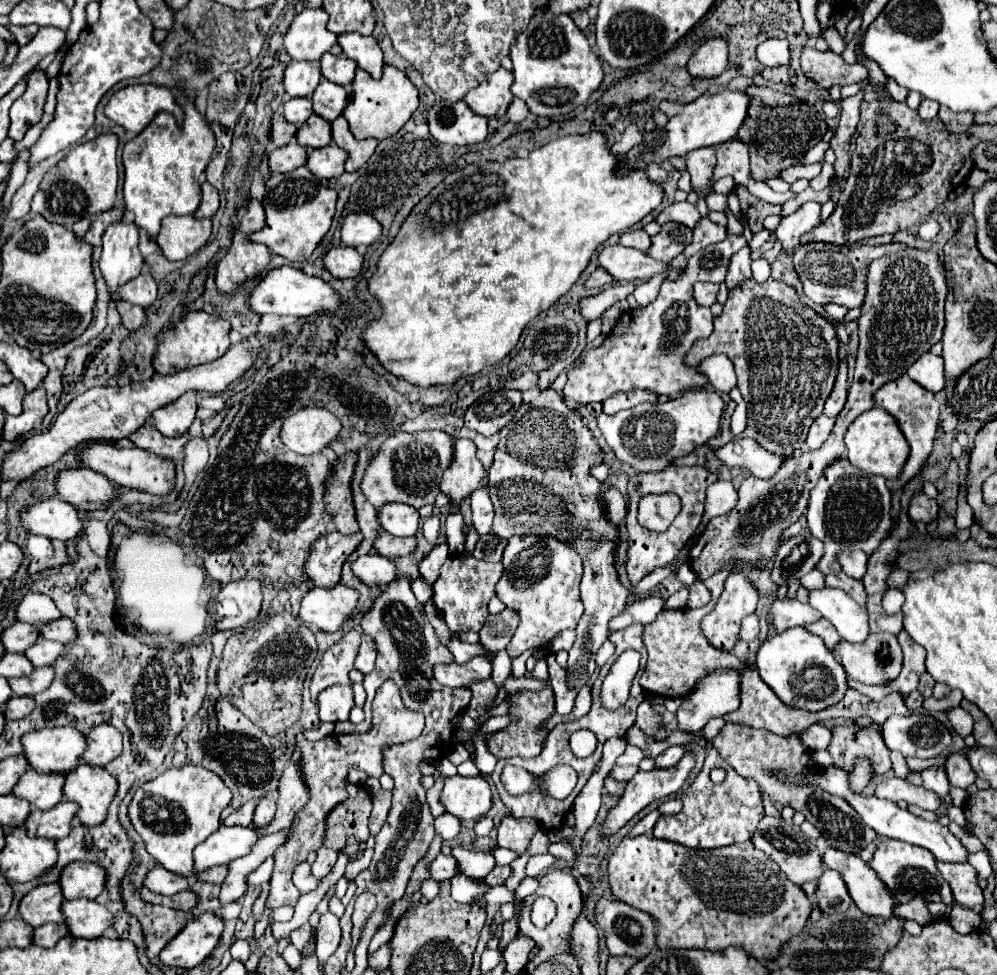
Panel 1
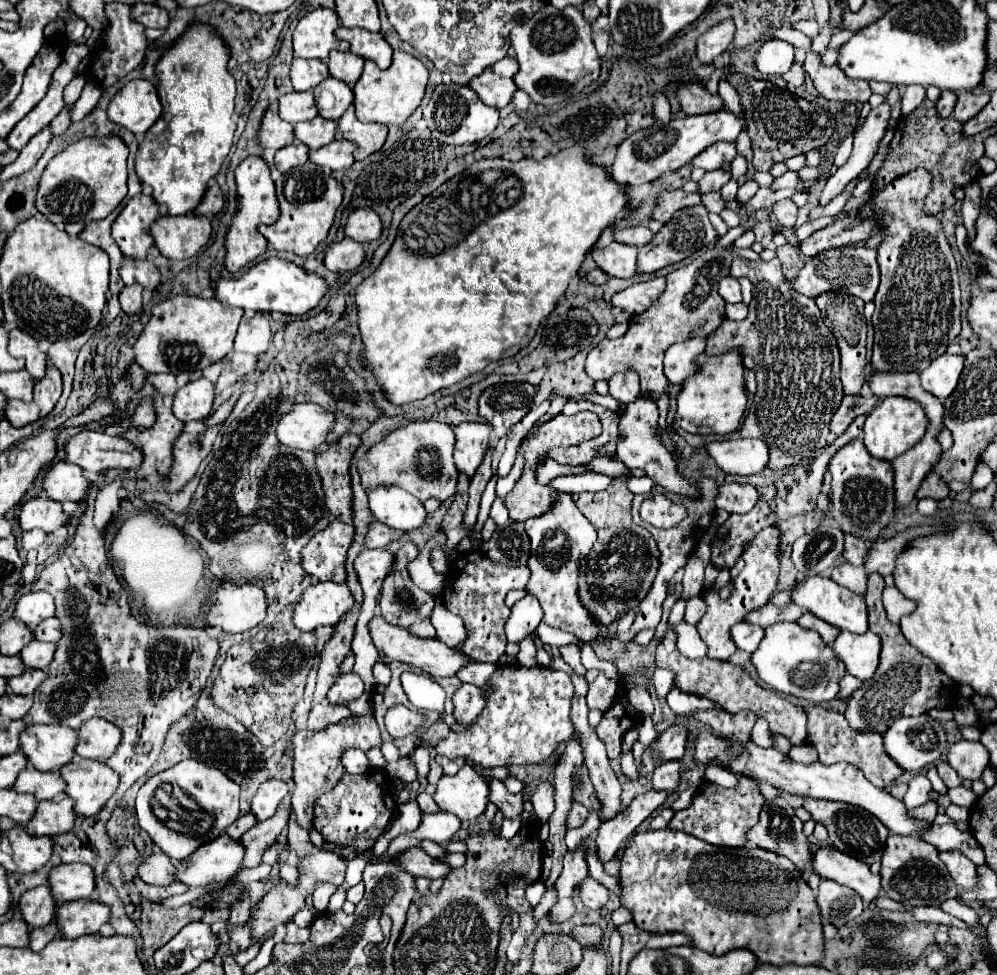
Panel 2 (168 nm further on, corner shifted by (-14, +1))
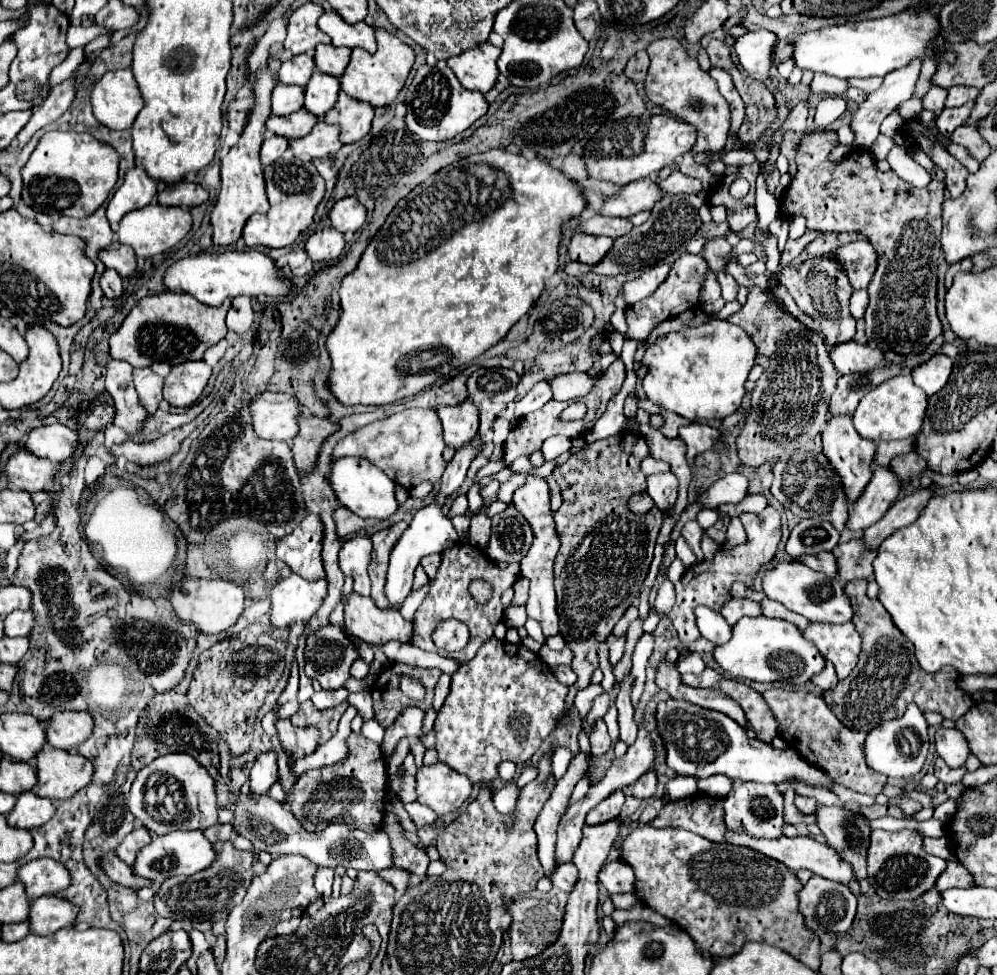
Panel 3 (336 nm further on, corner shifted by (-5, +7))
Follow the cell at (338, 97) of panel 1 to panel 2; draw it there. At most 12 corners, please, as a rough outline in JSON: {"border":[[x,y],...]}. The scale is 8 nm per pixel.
{"border":[[328,77],[314,89],[318,115],[338,121],[354,103],[346,83]]}

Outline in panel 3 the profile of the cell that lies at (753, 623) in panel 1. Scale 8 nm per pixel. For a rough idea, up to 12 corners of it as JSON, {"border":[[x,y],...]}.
{"border":[[697,605],[693,609],[703,639],[721,645],[731,627],[721,613]]}

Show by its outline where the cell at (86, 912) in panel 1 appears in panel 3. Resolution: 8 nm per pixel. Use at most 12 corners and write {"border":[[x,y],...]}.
{"border":[[61,897],[29,903],[29,931],[53,935],[75,921]]}

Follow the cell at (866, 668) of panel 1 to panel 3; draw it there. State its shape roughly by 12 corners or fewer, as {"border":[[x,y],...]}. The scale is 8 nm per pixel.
{"border":[[851,621],[809,623],[803,637],[845,679],[857,665],[861,637]]}

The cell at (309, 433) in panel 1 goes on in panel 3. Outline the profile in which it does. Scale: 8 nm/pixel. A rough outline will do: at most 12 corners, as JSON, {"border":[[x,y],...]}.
{"border":[[265,391],[251,401],[261,439],[291,441],[299,403]]}

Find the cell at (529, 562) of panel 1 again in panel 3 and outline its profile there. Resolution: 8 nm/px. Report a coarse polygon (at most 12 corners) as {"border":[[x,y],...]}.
{"border":[[527,477],[512,501],[535,539],[521,559],[527,613],[557,635],[553,561],[559,537],[545,479]]}

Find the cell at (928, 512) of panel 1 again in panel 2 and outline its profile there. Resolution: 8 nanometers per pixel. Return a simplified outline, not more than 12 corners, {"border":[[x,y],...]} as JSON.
{"border":[[936,473],[922,481],[916,499],[942,501],[950,493]]}

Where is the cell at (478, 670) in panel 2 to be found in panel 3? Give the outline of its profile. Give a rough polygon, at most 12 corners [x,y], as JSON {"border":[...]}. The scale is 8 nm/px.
{"border":[[387,641],[381,651],[389,661],[437,667],[451,675],[455,659],[427,653],[401,641]]}

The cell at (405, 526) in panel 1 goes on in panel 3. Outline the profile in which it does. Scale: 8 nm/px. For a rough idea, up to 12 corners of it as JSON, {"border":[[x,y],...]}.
{"border":[[363,457],[333,459],[327,481],[359,517],[397,511],[395,483]]}

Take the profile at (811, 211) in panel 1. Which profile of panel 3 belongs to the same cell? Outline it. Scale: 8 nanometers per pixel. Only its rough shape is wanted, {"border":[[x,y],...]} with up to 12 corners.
{"border":[[921,63],[887,73],[851,117],[853,149],[869,149],[879,125],[913,95]]}

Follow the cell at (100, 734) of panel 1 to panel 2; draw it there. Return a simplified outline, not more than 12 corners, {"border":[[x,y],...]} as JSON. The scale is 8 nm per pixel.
{"border":[[94,717],[78,729],[76,753],[106,761],[118,749],[118,725]]}

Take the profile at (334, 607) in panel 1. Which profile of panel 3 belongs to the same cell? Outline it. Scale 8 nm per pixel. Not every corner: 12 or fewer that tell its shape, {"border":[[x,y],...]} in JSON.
{"border":[[295,573],[271,587],[271,625],[307,621],[327,595],[327,581]]}

